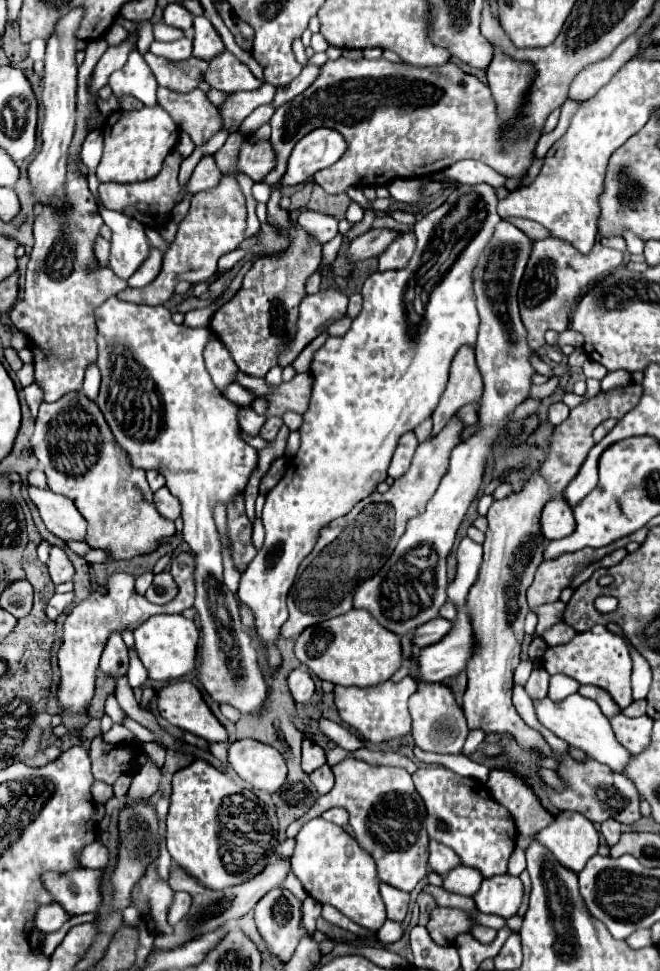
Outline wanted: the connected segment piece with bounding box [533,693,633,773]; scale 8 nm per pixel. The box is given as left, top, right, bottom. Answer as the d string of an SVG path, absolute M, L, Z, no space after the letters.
M579 693L569 695L565 701L561 703L553 703L551 699L543 699L543 701L535 701L535 711L537 711L537 719L541 725L545 725L549 731L553 731L559 739L565 739L571 747L581 749L587 757L609 765L613 771L623 773L625 767L631 763L633 753L629 753L615 737L613 727L609 723L609 719L601 713L599 705L591 699L581 697Z

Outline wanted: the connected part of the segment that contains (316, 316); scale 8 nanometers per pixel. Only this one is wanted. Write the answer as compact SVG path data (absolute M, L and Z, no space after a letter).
M325 289L315 295L307 295L299 305L299 329L289 349L281 353L279 365L291 365L293 359L303 351L307 343L311 343L319 333L327 331L331 323L345 317L349 297L341 289Z

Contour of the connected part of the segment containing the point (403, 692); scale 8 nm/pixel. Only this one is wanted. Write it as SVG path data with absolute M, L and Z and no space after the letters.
M405 677L399 683L385 681L383 685L359 689L359 687L343 687L335 685L335 705L345 725L353 727L367 743L383 743L391 739L401 739L411 731L411 717L407 711L407 699L415 691L415 681Z

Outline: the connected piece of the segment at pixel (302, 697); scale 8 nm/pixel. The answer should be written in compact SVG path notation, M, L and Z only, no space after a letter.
M299 667L299 669L293 669L287 677L287 687L289 687L289 693L293 697L295 703L309 703L309 699L313 697L315 693L315 685L313 685L313 679L311 675Z

